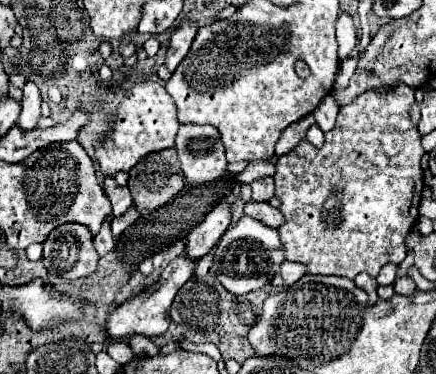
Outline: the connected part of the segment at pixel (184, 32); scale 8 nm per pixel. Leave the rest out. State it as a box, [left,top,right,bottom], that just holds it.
[165,21,199,71]

